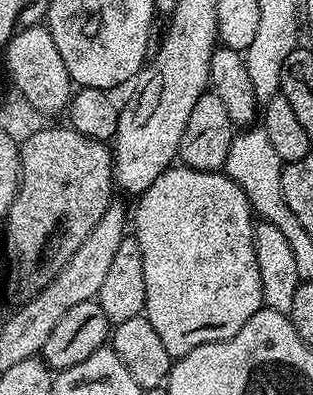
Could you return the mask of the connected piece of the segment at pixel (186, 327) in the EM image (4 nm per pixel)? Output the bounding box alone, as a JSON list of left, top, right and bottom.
[132,164,263,358]

